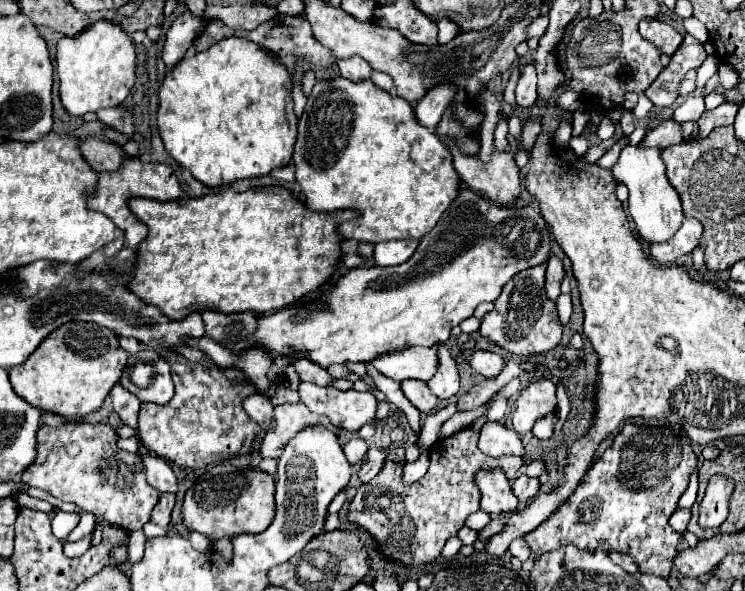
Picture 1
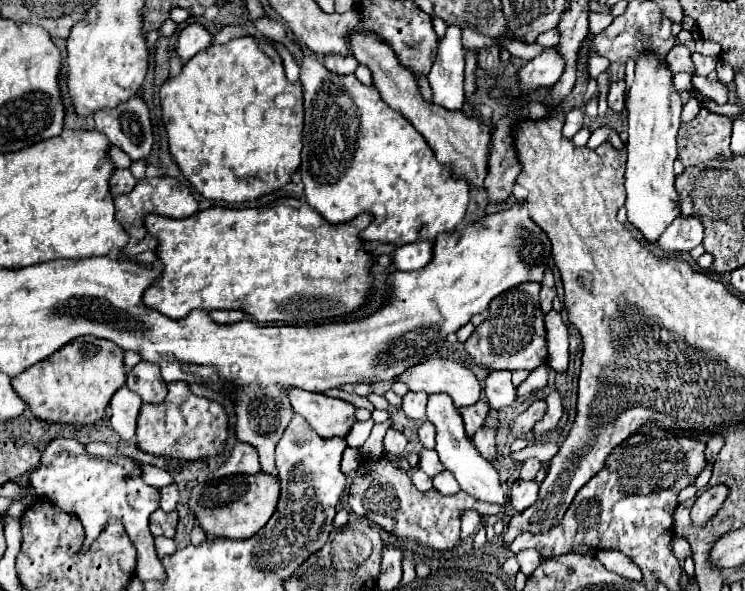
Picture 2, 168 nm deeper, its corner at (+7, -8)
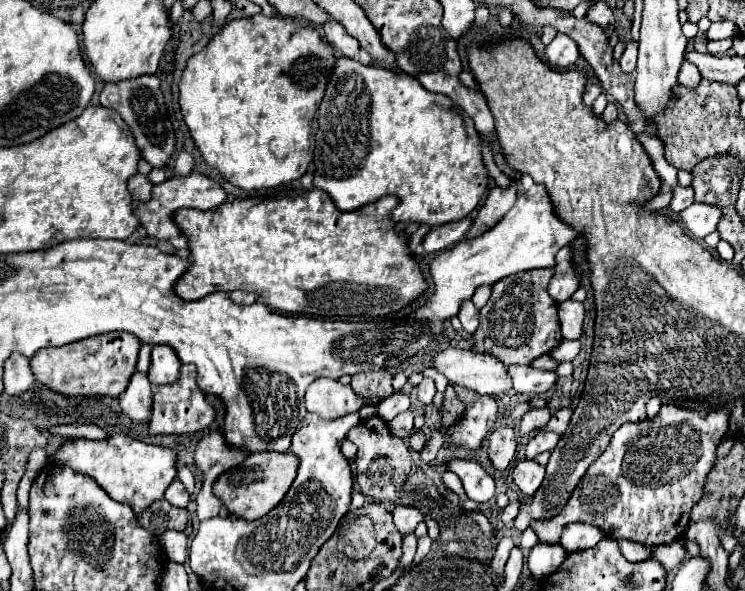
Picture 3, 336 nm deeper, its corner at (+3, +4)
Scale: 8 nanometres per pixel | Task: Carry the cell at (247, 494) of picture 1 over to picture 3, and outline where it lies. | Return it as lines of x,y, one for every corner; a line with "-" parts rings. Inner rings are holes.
256,452
250,454
242,464
236,468
224,472
216,484
214,484
214,494
222,500
222,504
230,510
232,516
244,518
244,520
256,520
268,514
278,502
286,496
290,490
296,472
298,472
298,458
292,452

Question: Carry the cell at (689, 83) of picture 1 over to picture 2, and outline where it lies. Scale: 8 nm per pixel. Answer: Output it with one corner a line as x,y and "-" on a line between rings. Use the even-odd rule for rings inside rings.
692,76
692,88
702,94
708,96
710,100
714,100
716,104
726,104
728,100
728,90
724,84
720,84
718,80
712,78
702,78
702,76

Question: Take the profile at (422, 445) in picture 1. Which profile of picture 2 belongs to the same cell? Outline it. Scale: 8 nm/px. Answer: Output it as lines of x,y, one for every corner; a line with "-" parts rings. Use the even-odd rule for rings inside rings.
440,358
420,362
416,368
408,368
408,372
396,376
396,380
404,382
413,392
446,393
452,396
456,408
474,404
482,390
480,382
468,368

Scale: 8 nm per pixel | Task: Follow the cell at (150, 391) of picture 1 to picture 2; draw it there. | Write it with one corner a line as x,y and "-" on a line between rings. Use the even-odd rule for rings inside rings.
138,362
126,376
126,386
136,392
142,402
158,404
166,398
166,382
162,380
160,368
156,368
156,364

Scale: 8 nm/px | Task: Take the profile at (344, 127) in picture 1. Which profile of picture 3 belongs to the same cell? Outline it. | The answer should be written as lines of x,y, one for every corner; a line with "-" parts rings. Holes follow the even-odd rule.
340,56
328,80
318,110
320,128
314,152
314,188
326,190
340,210
358,210
382,196
396,194
400,204
392,210
396,222
440,226
466,218
488,190
488,170
482,162
482,140
472,120
444,94
424,90
412,76
386,68
364,66

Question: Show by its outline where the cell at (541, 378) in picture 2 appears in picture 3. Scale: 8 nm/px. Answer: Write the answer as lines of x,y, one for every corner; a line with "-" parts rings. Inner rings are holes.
562,340
560,346
556,346
552,350
552,356
558,360
558,362
564,362
564,360
574,360
580,352
580,340

